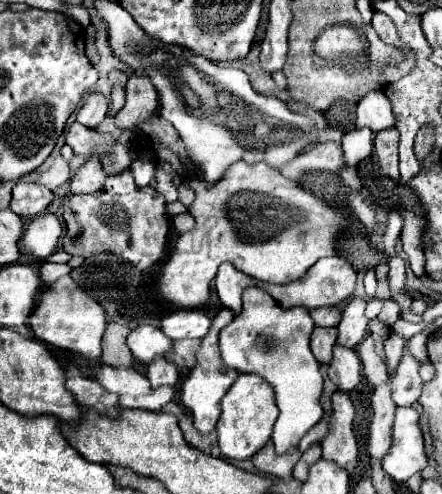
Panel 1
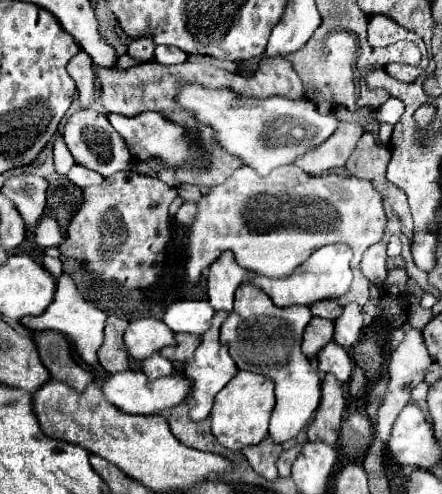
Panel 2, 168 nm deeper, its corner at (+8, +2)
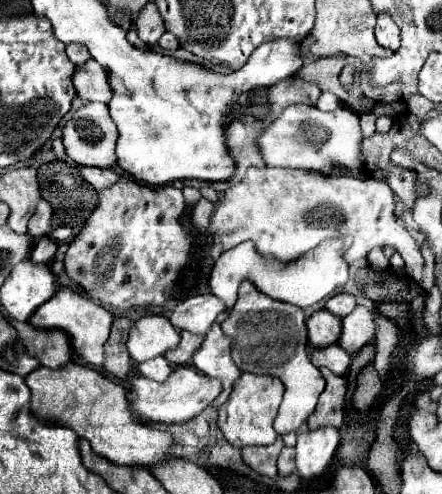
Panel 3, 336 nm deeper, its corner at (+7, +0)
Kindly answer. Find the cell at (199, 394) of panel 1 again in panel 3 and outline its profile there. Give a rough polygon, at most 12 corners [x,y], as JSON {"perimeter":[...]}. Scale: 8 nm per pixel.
{"perimeter":[[219,322],[211,326],[191,362],[223,382],[213,402],[225,404],[241,370],[231,360],[231,340]]}

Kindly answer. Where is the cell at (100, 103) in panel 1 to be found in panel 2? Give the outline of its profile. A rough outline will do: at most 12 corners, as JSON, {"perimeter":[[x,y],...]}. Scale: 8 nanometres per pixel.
{"perimeter":[[76,54],[68,64],[80,106],[96,106],[92,58]]}

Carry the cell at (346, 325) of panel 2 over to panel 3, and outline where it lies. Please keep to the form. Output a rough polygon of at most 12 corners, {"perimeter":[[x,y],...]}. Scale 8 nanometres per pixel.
{"perimeter":[[357,306],[343,318],[339,344],[359,352],[377,334],[371,310]]}

